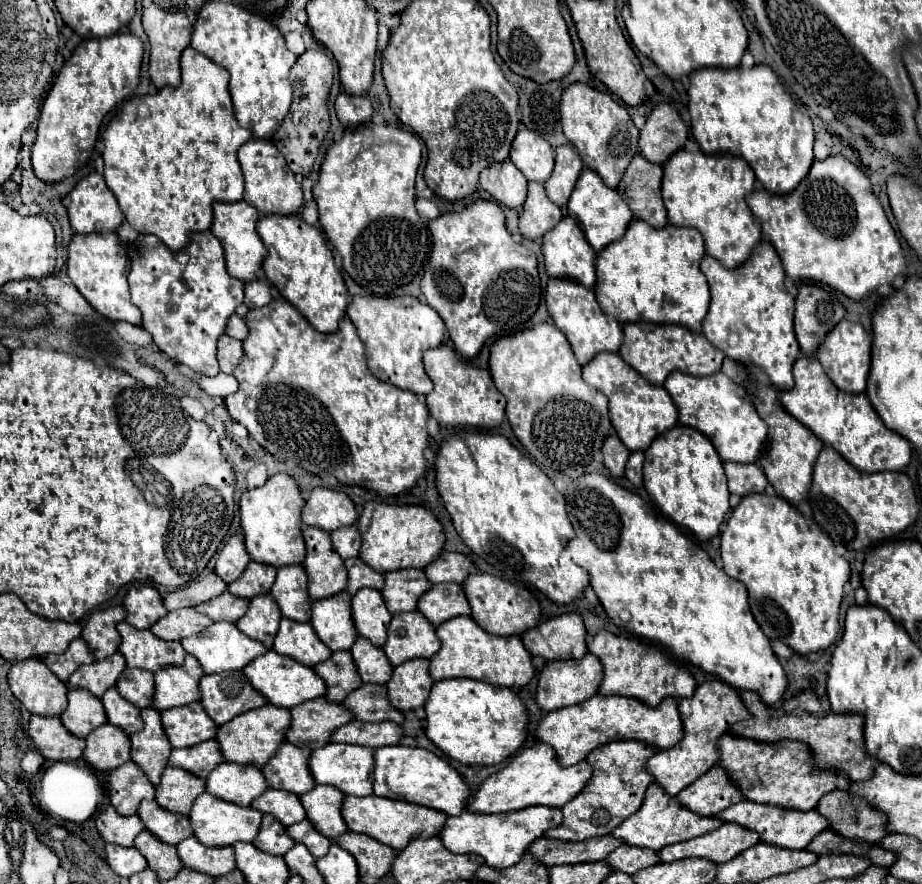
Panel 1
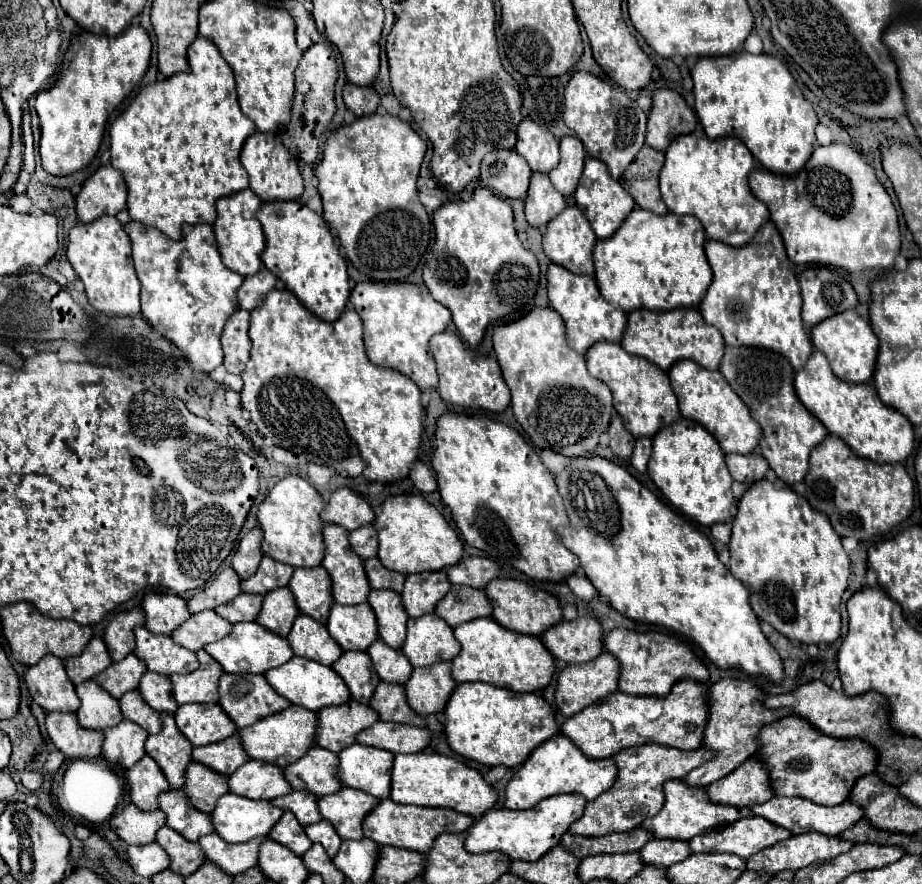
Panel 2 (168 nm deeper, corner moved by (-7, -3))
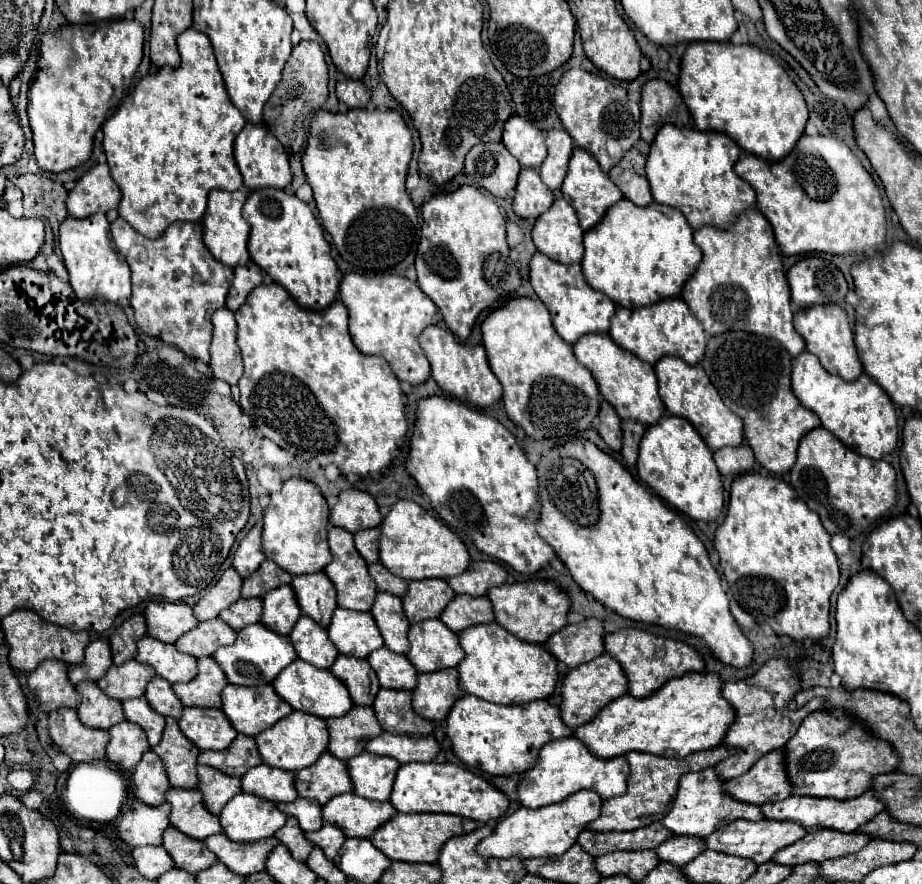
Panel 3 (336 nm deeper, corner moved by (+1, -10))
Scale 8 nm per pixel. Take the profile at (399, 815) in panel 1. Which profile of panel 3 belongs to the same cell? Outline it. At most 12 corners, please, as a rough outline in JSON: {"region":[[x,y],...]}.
{"region":[[397,813],[371,837],[391,861],[437,863],[477,823],[449,813]]}

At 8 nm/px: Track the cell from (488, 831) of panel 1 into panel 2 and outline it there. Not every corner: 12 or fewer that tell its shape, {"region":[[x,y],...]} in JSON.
{"region":[[581,796],[527,812],[493,808],[465,850],[535,862],[581,818]]}

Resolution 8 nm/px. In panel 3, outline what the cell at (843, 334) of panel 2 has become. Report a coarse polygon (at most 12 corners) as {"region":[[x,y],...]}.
{"region":[[839,305],[797,309],[793,323],[829,373],[863,373]]}

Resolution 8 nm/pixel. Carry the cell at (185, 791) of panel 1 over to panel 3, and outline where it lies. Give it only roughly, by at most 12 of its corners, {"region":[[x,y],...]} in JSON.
{"region":[[199,765],[197,789],[213,815],[241,793],[241,777]]}

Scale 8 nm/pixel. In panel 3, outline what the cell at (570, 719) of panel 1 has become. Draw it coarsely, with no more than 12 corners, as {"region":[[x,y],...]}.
{"region":[[717,673],[627,693],[573,733],[601,759],[681,759],[723,743]]}

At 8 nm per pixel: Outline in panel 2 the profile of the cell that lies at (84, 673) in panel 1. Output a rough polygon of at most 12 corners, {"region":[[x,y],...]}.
{"region":[[135,654],[93,680],[113,698],[137,688],[145,664]]}

